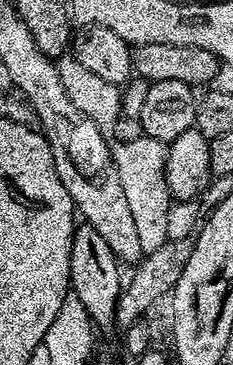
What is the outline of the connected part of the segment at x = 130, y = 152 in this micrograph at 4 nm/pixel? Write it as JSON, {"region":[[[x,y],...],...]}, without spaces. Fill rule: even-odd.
{"region":[[[136,137],[129,139],[112,148],[113,159],[119,169],[119,181],[123,181],[123,193],[127,196],[127,205],[135,220],[135,230],[139,233],[139,245],[142,252],[153,251],[165,242],[167,237],[167,209],[171,202],[167,177],[165,176],[165,162],[169,152],[166,144]]]}

